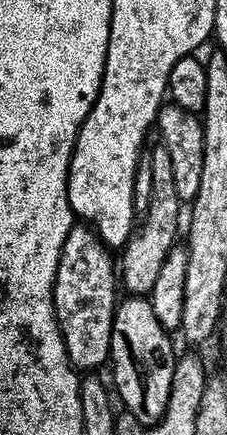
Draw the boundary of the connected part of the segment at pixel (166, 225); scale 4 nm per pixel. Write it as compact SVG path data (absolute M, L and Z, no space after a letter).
M161 145L155 146L155 151L149 152L148 158L152 165L152 201L148 201L148 209L141 216L130 240L120 251L120 287L130 297L149 296L168 253L179 242L180 224L184 219L184 204L176 193L168 149Z

